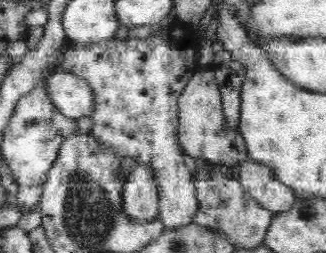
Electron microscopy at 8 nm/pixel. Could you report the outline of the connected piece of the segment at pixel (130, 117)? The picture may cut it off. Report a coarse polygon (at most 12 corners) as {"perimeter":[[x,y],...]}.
{"perimeter":[[176,19],[54,58],[94,95],[90,135],[150,167],[166,229],[200,210],[178,100],[201,69]]}

